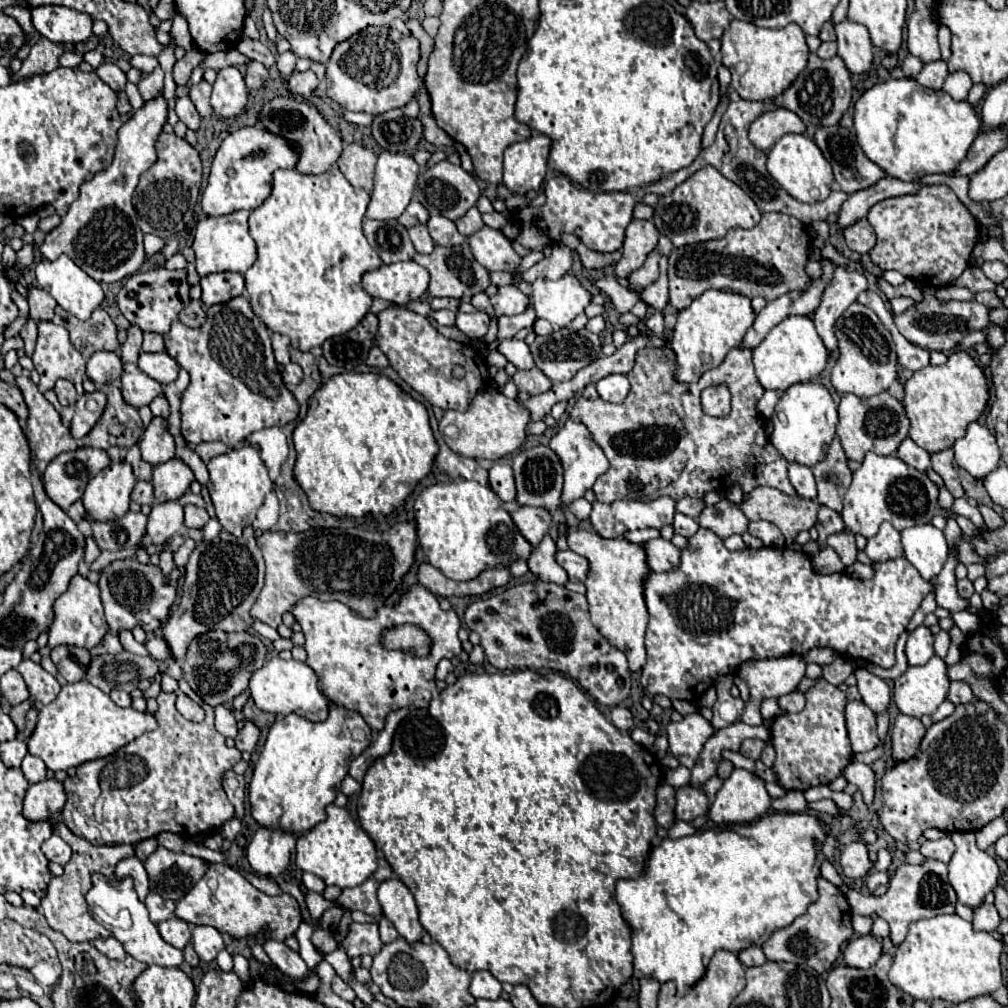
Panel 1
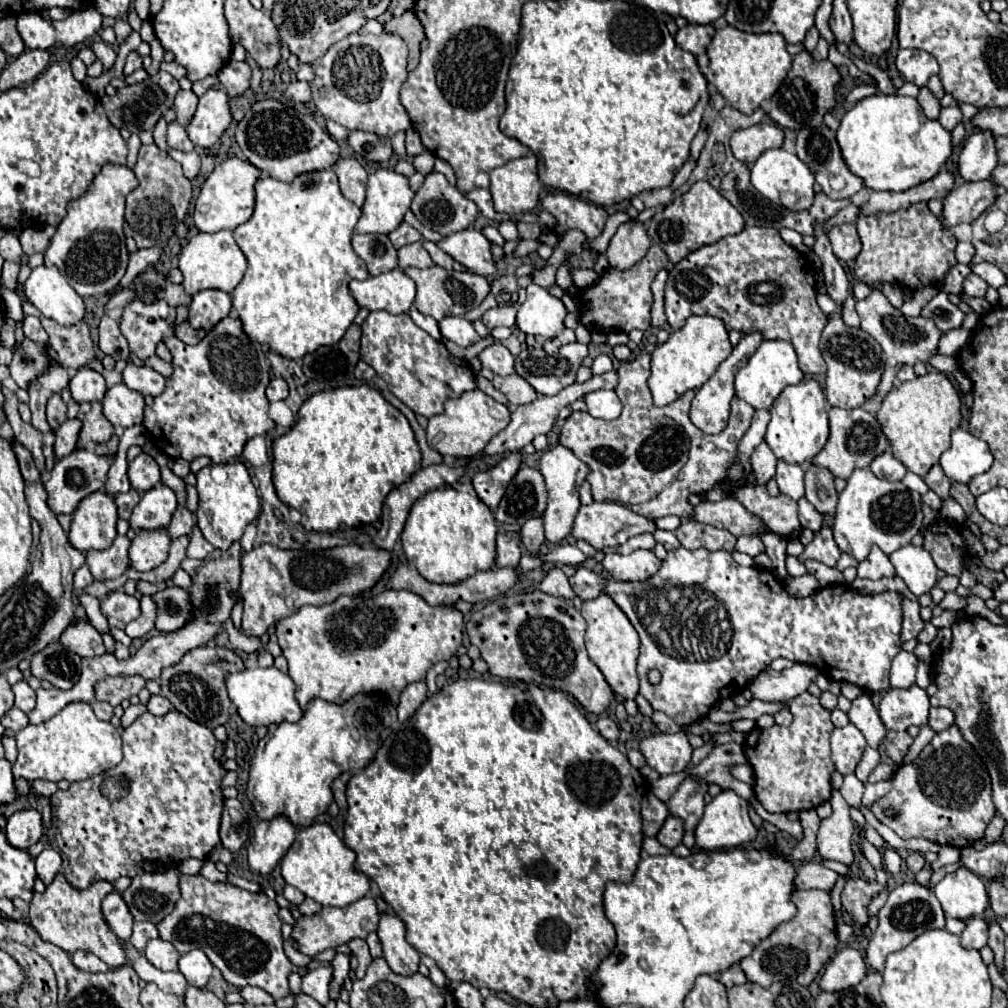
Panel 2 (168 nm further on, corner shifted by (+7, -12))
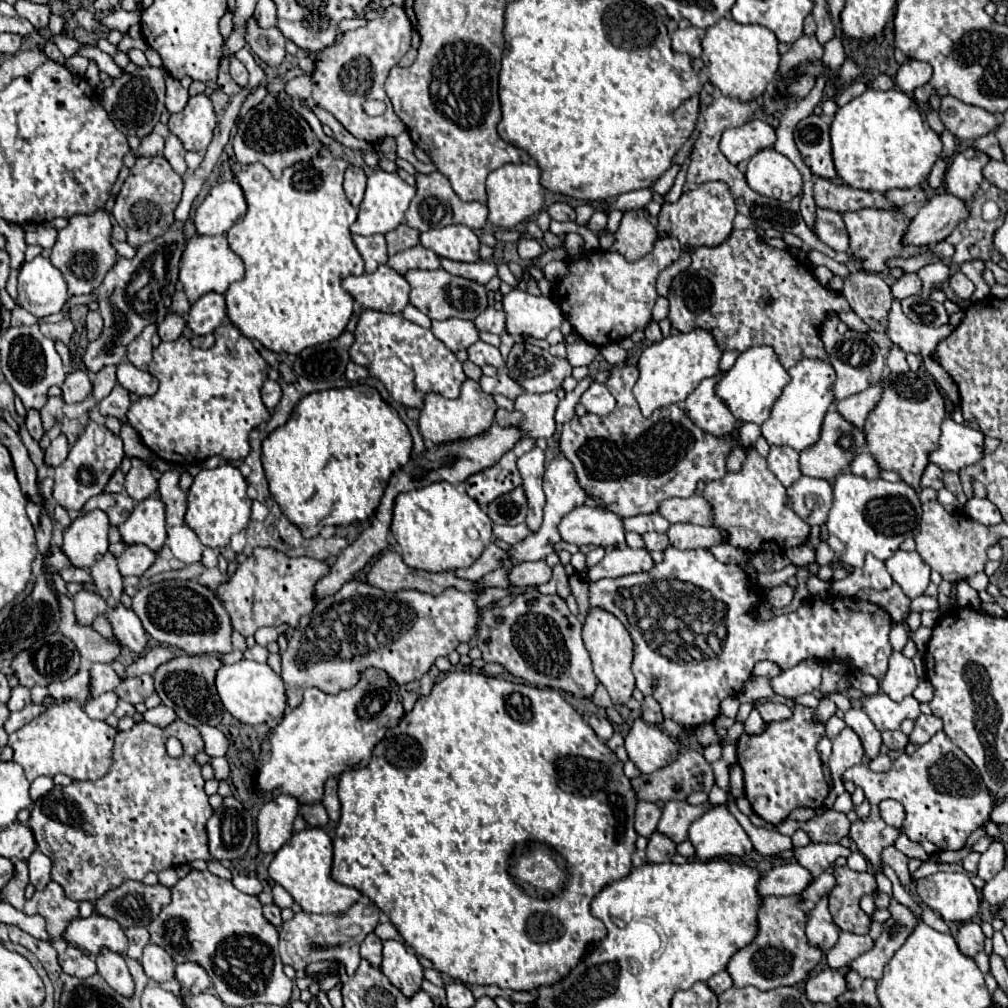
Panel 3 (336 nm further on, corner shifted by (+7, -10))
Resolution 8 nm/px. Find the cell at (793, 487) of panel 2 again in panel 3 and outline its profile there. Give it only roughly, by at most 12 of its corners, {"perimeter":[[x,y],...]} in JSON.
{"perimeter":[[771,446],[769,470],[783,486],[799,476],[799,454]]}

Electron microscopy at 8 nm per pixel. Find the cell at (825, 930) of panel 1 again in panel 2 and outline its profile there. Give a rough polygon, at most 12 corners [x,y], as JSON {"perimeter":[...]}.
{"perimeter":[[795,890],[797,916],[741,960],[749,982],[809,986],[835,954],[829,892]]}

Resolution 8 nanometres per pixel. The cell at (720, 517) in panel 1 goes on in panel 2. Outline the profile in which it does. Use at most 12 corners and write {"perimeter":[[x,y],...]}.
{"perimeter":[[697,520],[675,530],[683,548],[733,552],[737,538]]}

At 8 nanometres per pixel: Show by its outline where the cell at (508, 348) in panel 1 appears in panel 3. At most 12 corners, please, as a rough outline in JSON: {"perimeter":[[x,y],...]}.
{"perimeter":[[477,340],[467,348],[477,366],[503,368],[505,360],[491,344]]}

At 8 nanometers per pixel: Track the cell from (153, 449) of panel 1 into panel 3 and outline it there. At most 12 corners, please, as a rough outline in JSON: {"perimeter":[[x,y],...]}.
{"perimeter":[[133,462],[125,490],[133,502],[157,492],[157,478],[143,462]]}

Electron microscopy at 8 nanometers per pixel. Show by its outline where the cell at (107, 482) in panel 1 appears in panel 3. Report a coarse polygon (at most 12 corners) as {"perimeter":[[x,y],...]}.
{"perimeter":[[101,510],[71,522],[63,554],[91,568],[109,548],[109,518]]}

